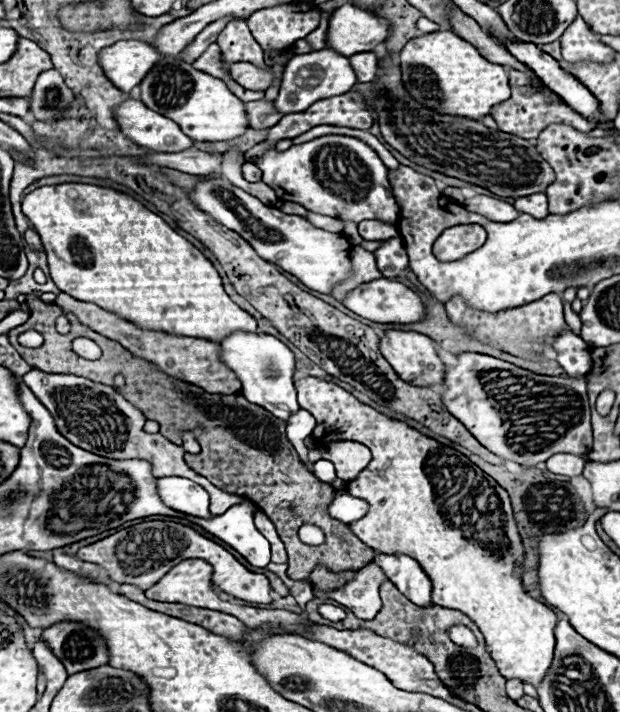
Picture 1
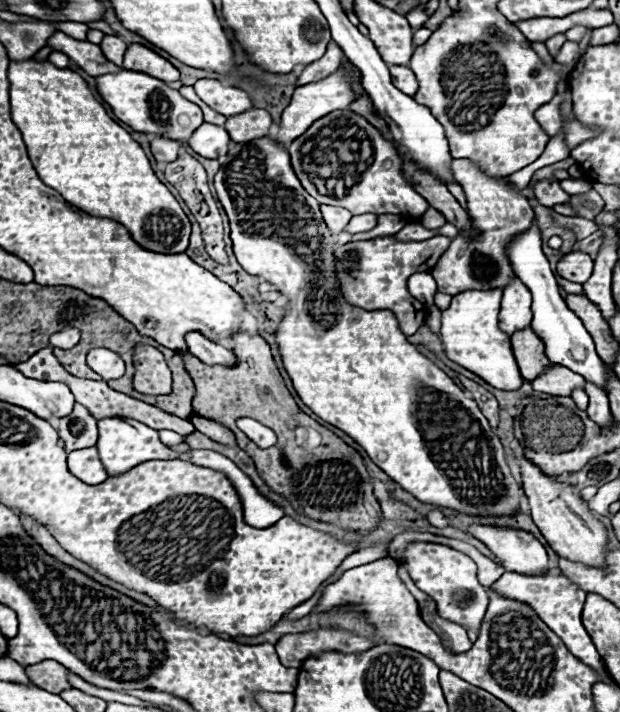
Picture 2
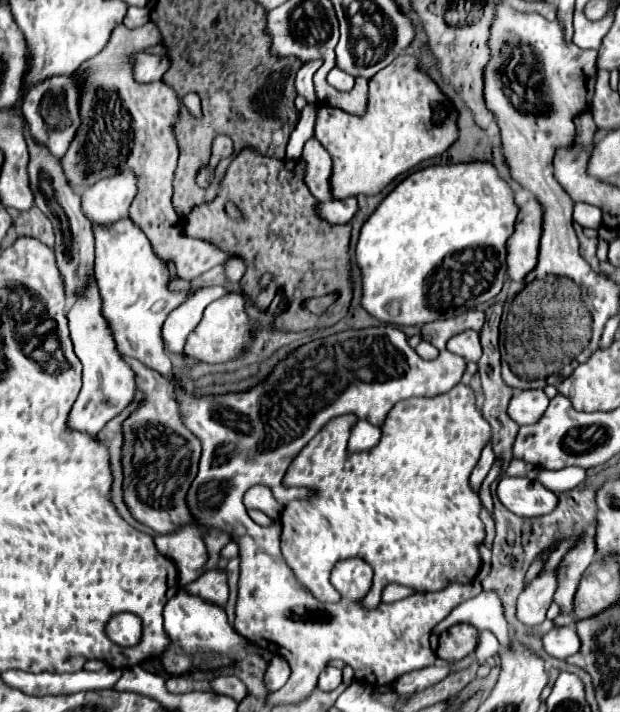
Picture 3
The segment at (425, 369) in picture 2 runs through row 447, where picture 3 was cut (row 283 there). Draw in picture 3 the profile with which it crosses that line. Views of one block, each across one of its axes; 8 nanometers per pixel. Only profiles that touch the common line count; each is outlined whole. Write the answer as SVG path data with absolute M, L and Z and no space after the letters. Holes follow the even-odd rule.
M488 162L428 166L410 174L382 200L360 230L356 264L362 274L362 308L384 324L420 326L492 300L504 282L506 240L514 232L516 214L512 190Z

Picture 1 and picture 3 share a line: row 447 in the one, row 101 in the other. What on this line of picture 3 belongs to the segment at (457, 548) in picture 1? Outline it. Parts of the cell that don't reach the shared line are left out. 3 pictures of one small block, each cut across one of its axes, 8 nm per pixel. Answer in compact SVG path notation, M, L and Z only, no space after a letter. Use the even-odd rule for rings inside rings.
M410 54L396 58L368 80L366 114L350 116L328 104L318 104L314 138L332 156L330 192L334 200L350 196L374 196L396 176L420 162L440 156L458 138L456 110L438 86L418 68Z

